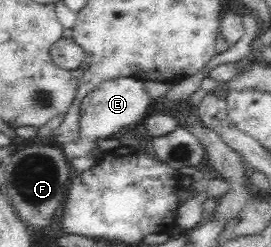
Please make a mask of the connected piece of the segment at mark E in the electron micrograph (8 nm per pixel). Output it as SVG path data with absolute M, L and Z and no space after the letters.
M132 76L109 79L99 83L94 91L85 95L80 101L78 139L72 143L62 143L63 154L67 159L70 159L96 151L100 139L112 137L114 133L118 133L126 125L144 121L152 100L152 97L145 90L144 81Z

